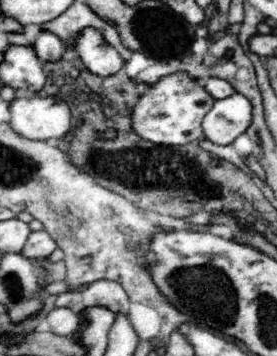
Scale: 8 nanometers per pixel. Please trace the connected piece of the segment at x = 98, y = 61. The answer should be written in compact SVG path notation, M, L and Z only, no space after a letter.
M87 28L81 30L75 38L73 38L73 48L77 50L81 62L87 66L89 72L97 74L97 76L111 76L117 74L121 70L121 66L125 64L123 58L119 56L119 52L105 42L103 32L95 30L95 28Z

